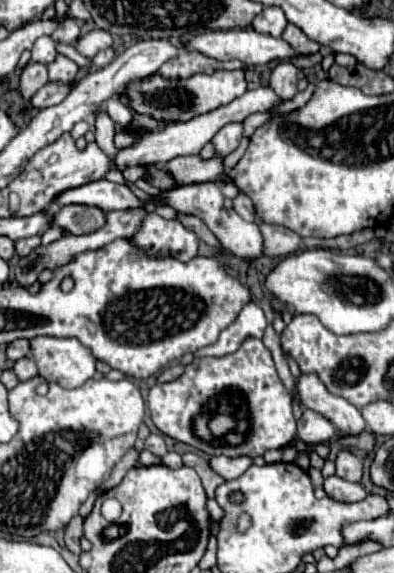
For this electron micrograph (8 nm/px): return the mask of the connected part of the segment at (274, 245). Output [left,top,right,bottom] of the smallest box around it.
[258,222,302,256]

